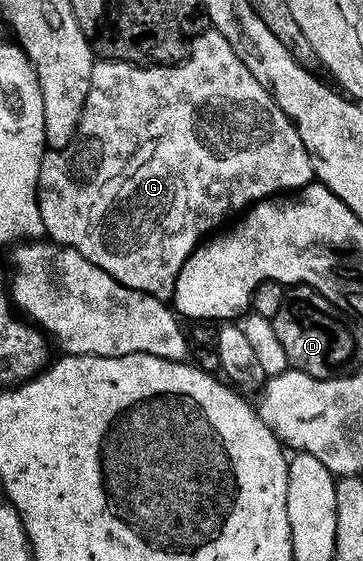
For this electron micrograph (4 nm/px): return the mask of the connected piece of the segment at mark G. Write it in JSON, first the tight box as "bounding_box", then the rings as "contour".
{"bounding_box":[38,30,313,302],"contour":[[[208,30],[196,39],[188,59],[178,64],[141,66],[125,64],[122,60],[97,59],[92,65],[92,85],[86,94],[86,106],[82,110],[76,137],[66,147],[44,153],[44,161],[40,167],[38,199],[40,217],[49,241],[63,244],[65,248],[72,248],[78,254],[82,254],[82,258],[106,270],[106,274],[122,282],[122,286],[145,292],[154,298],[168,302],[172,298],[178,270],[182,270],[188,255],[197,248],[202,238],[215,233],[221,227],[219,224],[227,216],[235,217],[251,208],[253,204],[259,204],[262,200],[287,193],[289,190],[299,190],[304,185],[313,183],[313,180],[310,154],[306,154],[306,146],[302,146],[302,138],[292,125],[292,119],[276,105],[271,92],[263,88],[258,78],[254,78],[254,74],[246,70],[238,54],[234,54],[230,42],[226,42],[222,34]]]}

